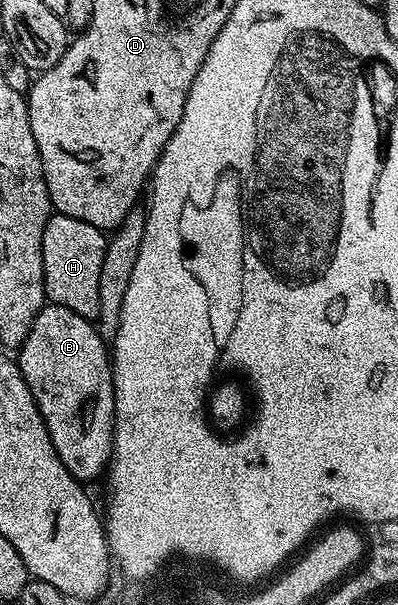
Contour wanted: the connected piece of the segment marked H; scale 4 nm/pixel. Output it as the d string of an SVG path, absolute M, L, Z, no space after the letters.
M50 215L43 230L43 278L46 301L75 310L79 318L96 321L99 314L99 274L103 267L107 236L102 229L79 218Z

